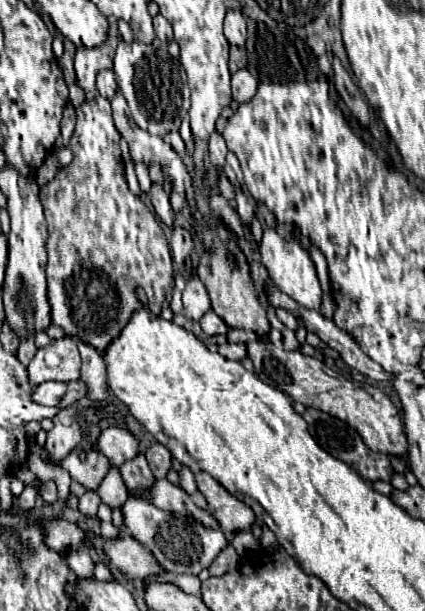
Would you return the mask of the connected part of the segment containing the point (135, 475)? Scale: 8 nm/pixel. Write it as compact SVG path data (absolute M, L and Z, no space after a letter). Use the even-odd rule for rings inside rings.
M137 454L137 458L125 462L119 468L119 472L121 472L121 478L123 478L125 486L129 488L129 492L145 490L145 486L149 486L149 482L153 482L153 474L151 474L143 454Z

